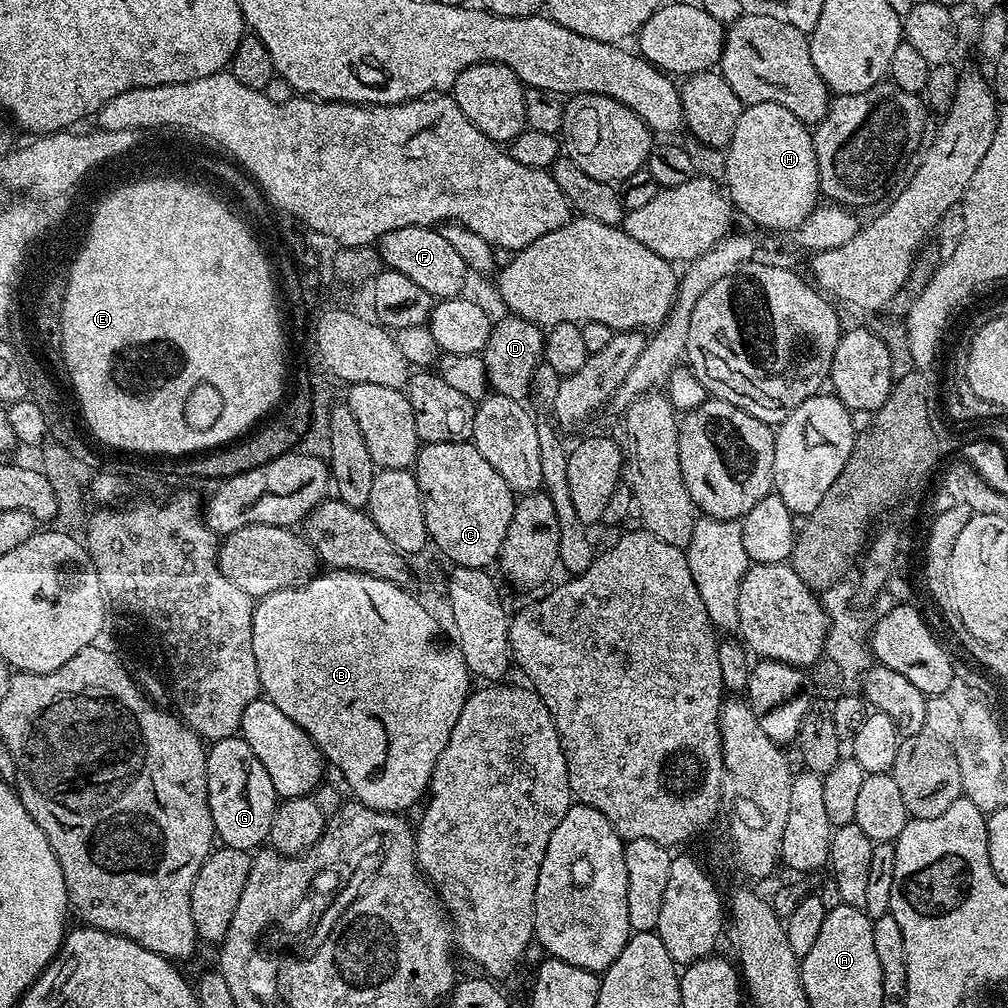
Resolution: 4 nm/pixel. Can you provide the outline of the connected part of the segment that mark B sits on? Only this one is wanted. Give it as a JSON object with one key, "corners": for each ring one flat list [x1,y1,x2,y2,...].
{"corners":[[328,570,317,574,307,584,299,588,278,590,269,596,259,597,252,610,252,641,254,642,254,662,258,662,258,678,263,695,290,718,290,722,298,725,320,748,325,761,332,764,344,775,348,783,347,791,353,792,359,803,370,806,379,812,404,814,411,804,419,805,422,797,429,791,434,766,438,758,442,758,442,750,446,750,446,742,450,742,450,733,454,730,454,722,458,722,458,714,462,714,462,706,468,701,470,691,470,673,462,658,459,647,451,639,440,633,440,624,420,605,416,596,411,596,407,587,386,582,382,578,374,578,361,572,341,572]]}

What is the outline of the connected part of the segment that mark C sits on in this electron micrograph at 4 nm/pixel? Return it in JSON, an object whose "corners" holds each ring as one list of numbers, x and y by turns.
{"corners":[[471,442,424,444,416,455,414,471,424,498,428,538,437,553,445,561,453,560,451,563,461,568,487,569,488,563,491,560,493,563,499,557,506,530,510,530,510,518,516,509,517,497,512,491,510,481,502,478,502,474,498,474,498,470,494,470,494,466,490,466,490,462,482,458,482,454,478,454,476,445]]}

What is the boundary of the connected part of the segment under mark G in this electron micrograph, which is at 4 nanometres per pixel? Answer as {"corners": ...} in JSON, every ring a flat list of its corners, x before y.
{"corners":[[239,735,217,740,207,749,206,778,210,818,221,845,251,853,267,841,278,797,266,766,254,758,254,750]]}

